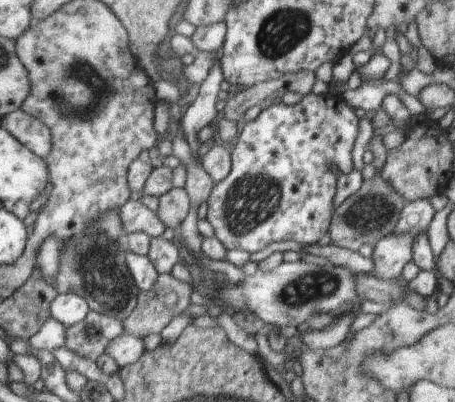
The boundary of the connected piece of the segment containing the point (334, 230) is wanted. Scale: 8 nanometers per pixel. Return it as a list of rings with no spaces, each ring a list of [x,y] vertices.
[[[373,135],[368,144],[368,148],[373,152],[373,167],[377,169],[375,176],[361,185],[360,191],[357,191],[354,196],[345,199],[333,213],[330,229],[328,233],[331,238],[331,244],[340,248],[358,251],[362,245],[374,245],[379,242],[379,239],[393,234],[395,225],[399,223],[401,211],[407,204],[405,199],[392,189],[391,185],[385,183],[381,179],[381,169],[385,164],[387,149],[383,145],[382,135]]]

